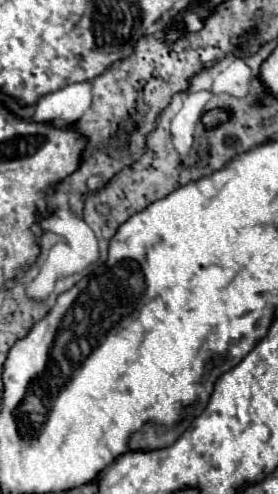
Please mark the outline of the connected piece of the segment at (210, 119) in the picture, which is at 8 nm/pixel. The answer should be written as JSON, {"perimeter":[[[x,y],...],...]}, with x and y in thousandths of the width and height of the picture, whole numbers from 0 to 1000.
{"perimeter":[[[763,219],[763,223],[734,227],[719,243],[727,243],[727,251],[734,251],[741,263],[770,263],[777,255],[813,251],[827,243],[827,227],[806,223],[806,219]]]}

